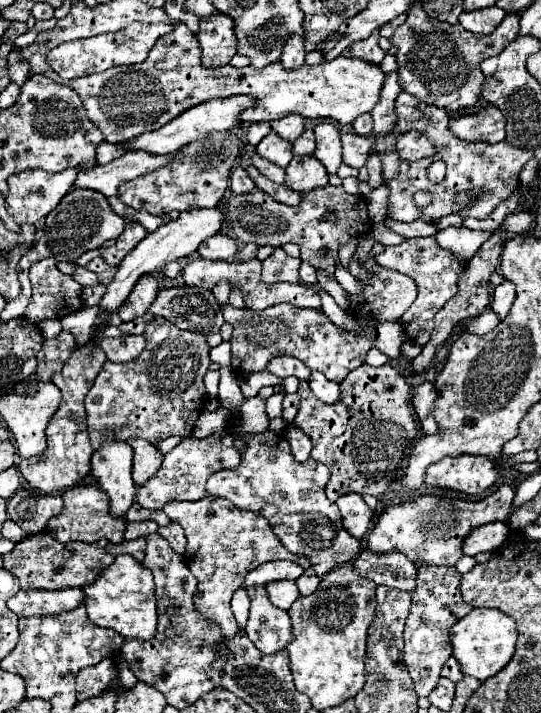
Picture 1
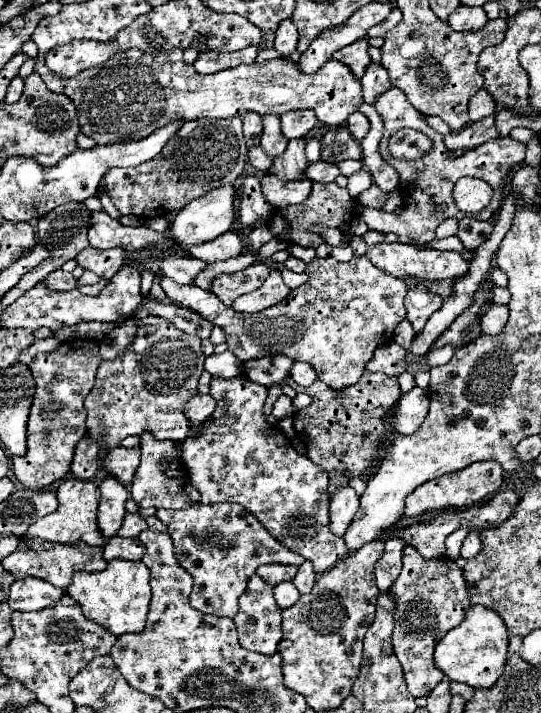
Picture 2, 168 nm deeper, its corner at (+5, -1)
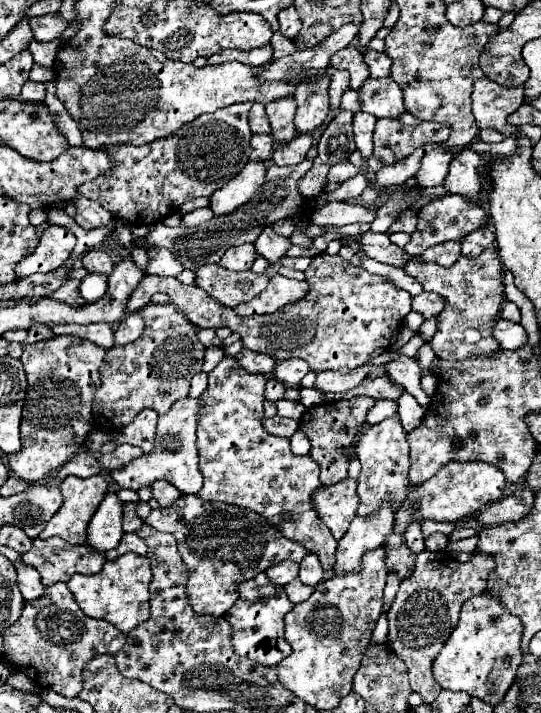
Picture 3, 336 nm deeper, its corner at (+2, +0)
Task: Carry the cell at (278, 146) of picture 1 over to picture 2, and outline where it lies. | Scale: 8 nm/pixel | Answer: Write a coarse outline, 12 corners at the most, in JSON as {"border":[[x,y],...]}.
{"border":[[279,117],[263,119],[259,147],[277,159],[287,149]]}

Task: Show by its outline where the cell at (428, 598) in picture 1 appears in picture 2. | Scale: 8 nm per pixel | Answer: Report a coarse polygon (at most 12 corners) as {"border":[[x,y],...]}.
{"border":[[403,549],[393,651],[409,693],[445,677],[433,649],[471,607],[449,557]]}

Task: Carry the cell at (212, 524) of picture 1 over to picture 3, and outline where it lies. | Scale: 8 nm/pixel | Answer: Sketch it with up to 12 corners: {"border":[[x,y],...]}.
{"border":[[182,494],[144,522],[174,534],[196,614],[302,544],[256,512]]}

